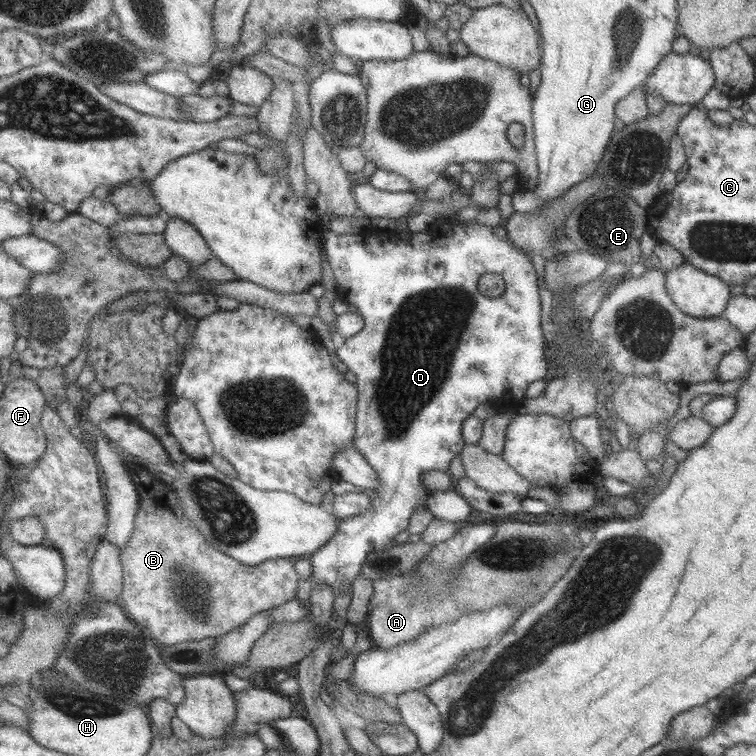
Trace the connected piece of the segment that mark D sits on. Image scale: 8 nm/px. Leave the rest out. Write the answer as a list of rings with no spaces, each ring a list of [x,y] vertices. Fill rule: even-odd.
[[[460,220],[459,224],[441,224],[441,222],[432,222],[431,232],[411,233],[408,240],[399,239],[399,242],[367,242],[365,236],[361,234],[344,234],[339,235],[330,232],[327,227],[325,234],[326,245],[325,250],[328,262],[331,263],[332,271],[335,272],[336,283],[338,289],[345,300],[354,304],[358,308],[358,312],[365,319],[365,326],[336,350],[338,358],[347,366],[347,368],[355,375],[356,384],[359,391],[358,404],[358,432],[355,437],[356,449],[362,452],[367,460],[378,470],[379,476],[382,478],[382,488],[375,490],[376,497],[371,510],[351,517],[342,521],[339,532],[326,544],[320,548],[310,560],[312,561],[312,577],[315,583],[329,584],[329,587],[335,591],[335,595],[351,591],[353,582],[357,576],[362,575],[363,564],[373,551],[385,550],[387,546],[392,546],[393,537],[399,532],[407,530],[407,522],[409,516],[419,506],[423,506],[428,497],[429,491],[423,485],[423,474],[432,470],[445,471],[449,468],[450,460],[459,454],[465,441],[462,439],[462,422],[467,415],[473,413],[475,406],[481,403],[493,404],[495,407],[509,409],[521,404],[525,399],[525,389],[531,382],[541,380],[547,374],[547,362],[545,361],[545,352],[543,352],[543,335],[541,335],[541,327],[539,325],[539,295],[537,295],[537,283],[535,280],[535,269],[530,261],[529,255],[521,252],[512,242],[507,239],[505,233],[505,225],[499,224],[493,228],[489,226],[479,226],[476,222],[465,222]],[[490,273],[498,273],[502,276],[505,283],[505,292],[497,298],[487,298],[483,294],[479,294],[477,290],[477,282],[481,278],[487,278]]]

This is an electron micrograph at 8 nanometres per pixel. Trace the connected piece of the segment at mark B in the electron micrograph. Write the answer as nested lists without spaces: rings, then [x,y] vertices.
[[[131,457],[123,458],[123,461],[128,476],[136,484],[140,507],[133,534],[122,548],[125,588],[121,604],[127,617],[135,621],[150,638],[160,645],[171,647],[189,641],[219,638],[242,627],[259,613],[271,611],[273,607],[277,608],[297,598],[302,579],[295,570],[295,559],[271,559],[257,565],[239,562],[212,545],[183,512],[177,512],[172,498],[159,487],[157,476],[149,473],[146,467],[133,462]]]

